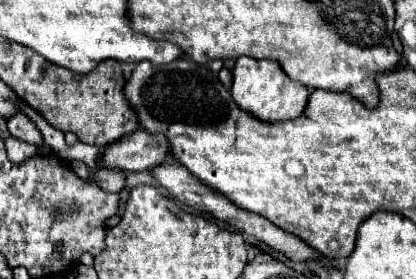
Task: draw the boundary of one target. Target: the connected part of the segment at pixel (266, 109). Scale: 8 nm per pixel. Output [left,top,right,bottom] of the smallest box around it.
[232,57,310,123]

